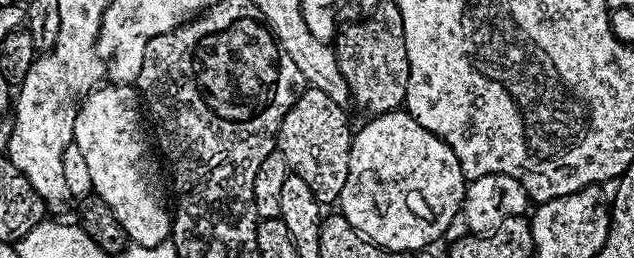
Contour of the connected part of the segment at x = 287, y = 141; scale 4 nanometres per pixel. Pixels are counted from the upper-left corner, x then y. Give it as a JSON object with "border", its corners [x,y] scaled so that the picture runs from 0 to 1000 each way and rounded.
{"border":[[[486,333],[472,368],[459,430],[453,430],[437,523],[437,578],[446,616],[453,616],[459,667],[484,705],[484,725],[491,725],[491,756],[497,756],[497,771],[513,802],[536,767],[541,709],[547,709],[557,516],[544,434],[541,411],[522,384],[522,368]]]}

